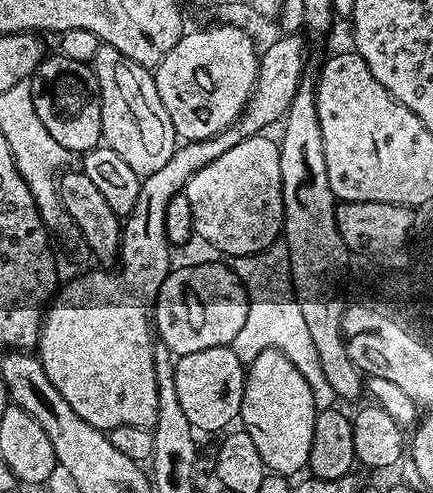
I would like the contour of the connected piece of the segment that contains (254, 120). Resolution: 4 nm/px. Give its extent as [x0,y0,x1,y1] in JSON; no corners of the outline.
[37,33,304,432]

